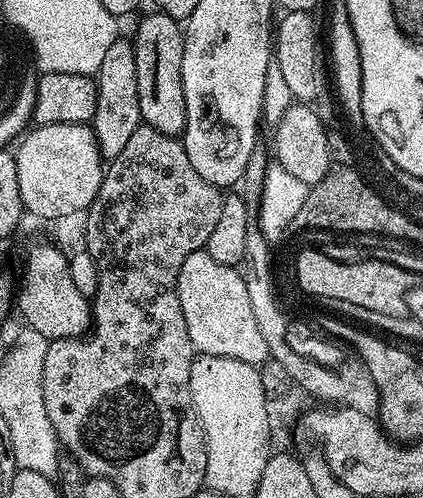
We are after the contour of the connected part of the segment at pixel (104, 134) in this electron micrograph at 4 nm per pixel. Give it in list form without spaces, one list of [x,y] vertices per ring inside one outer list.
[[[117,37],[106,49],[106,57],[96,72],[96,108],[90,124],[96,135],[96,147],[101,156],[110,161],[122,153],[126,141],[134,134],[134,129],[142,125],[138,109],[138,77],[134,73],[134,49],[131,42],[124,37]]]

